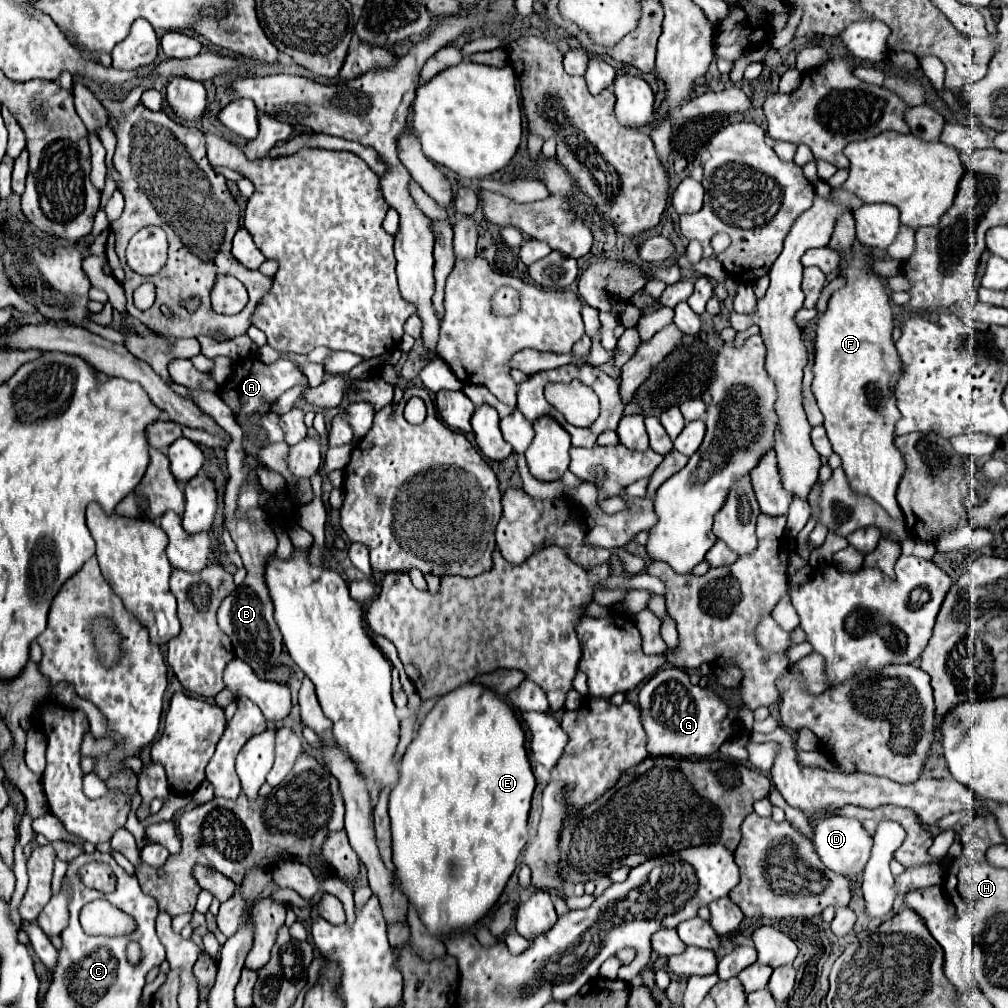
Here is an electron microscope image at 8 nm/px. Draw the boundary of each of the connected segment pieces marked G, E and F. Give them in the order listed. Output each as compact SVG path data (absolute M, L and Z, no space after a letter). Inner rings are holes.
M676 666L662 668L656 672L638 694L642 726L648 734L650 756L710 756L714 754L728 738L736 734L738 716L718 694L690 684L688 672Z
M462 684L454 688L452 692L444 694L434 708L424 716L414 740L406 748L402 760L400 760L400 778L396 788L390 792L390 820L392 820L392 852L394 852L394 864L396 864L396 874L402 880L402 892L406 892L406 898L414 902L418 908L420 920L426 924L428 932L434 936L444 936L454 930L462 930L464 926L470 926L478 922L498 900L502 894L508 878L516 870L516 860L520 850L528 842L528 832L526 832L526 820L530 812L530 800L532 792L536 788L534 774L530 770L530 760L526 752L526 734L522 730L522 724L518 722L512 706L502 698L496 696L492 688L484 688L482 684Z
M860 240L852 242L848 260L842 268L842 276L846 284L840 290L832 292L826 312L816 322L816 342L814 342L816 364L814 364L812 392L818 400L820 412L824 414L824 428L828 432L832 450L842 458L842 468L846 472L850 488L856 494L872 498L888 512L890 518L898 520L903 513L896 502L896 490L904 474L904 458L898 446L894 444L896 438L894 428L896 428L896 420L900 418L900 412L896 408L894 386L898 384L904 366L898 356L896 344L892 340L894 316L892 316L890 296L886 294L886 286L882 278L872 272L868 252L860 244Z

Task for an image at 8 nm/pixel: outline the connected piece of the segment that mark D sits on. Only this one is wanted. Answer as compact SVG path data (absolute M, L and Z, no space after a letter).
M830 816L826 820L820 820L814 826L814 832L810 836L810 842L816 848L816 854L820 856L822 864L830 868L836 874L848 876L848 878L860 878L872 850L872 836L862 828L862 824L854 818L840 818L840 816Z

